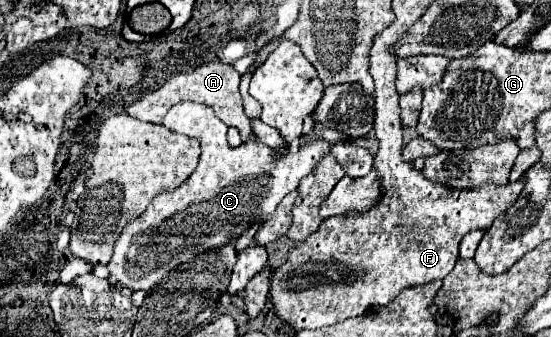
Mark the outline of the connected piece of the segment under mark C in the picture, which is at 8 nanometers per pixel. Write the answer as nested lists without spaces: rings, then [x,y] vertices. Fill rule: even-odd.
[[[193,101],[173,105],[163,117],[163,125],[169,131],[199,139],[201,157],[195,173],[175,193],[157,195],[143,215],[123,227],[115,241],[107,269],[121,287],[131,291],[149,291],[183,261],[239,237],[255,221],[265,221],[279,201],[295,191],[299,181],[329,153],[325,139],[313,139],[281,159],[273,159],[273,149],[261,141],[247,141],[233,149],[225,139],[225,123],[211,107]]]

